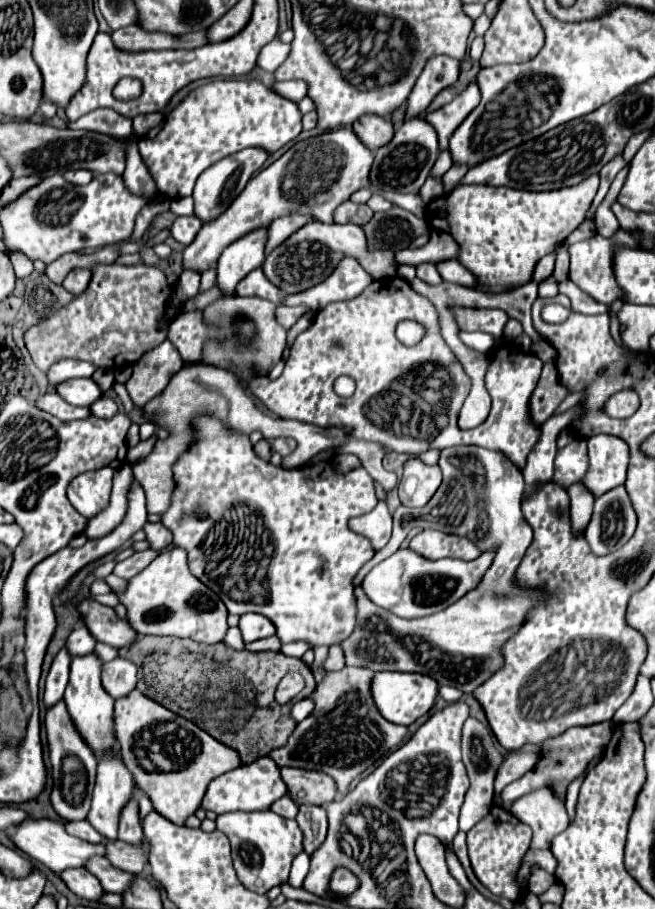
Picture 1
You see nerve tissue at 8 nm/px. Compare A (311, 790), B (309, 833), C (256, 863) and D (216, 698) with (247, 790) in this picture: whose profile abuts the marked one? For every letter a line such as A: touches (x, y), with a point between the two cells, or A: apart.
A: touches (283, 781)
B: apart
C: touches (243, 811)
D: touches (255, 759)

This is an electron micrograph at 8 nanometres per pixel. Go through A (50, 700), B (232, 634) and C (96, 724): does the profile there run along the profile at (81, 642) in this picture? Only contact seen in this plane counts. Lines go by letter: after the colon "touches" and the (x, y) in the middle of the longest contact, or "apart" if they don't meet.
A: touches (67, 651)
B: apart
C: touches (82, 655)

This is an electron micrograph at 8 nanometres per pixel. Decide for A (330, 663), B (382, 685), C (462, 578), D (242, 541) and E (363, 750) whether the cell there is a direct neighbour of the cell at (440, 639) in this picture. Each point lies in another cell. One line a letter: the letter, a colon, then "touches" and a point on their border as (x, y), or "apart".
A: touches (343, 654)
B: touches (410, 672)
C: touches (431, 613)
D: touches (353, 603)
E: touches (361, 666)

